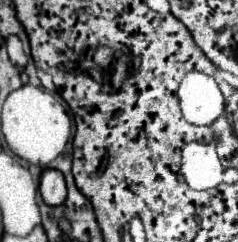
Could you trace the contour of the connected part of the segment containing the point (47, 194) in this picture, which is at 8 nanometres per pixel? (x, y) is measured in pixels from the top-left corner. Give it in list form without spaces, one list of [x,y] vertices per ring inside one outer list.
[[[46,169],[40,179],[40,195],[46,205],[62,205],[66,199],[66,181],[64,175],[56,169]]]

